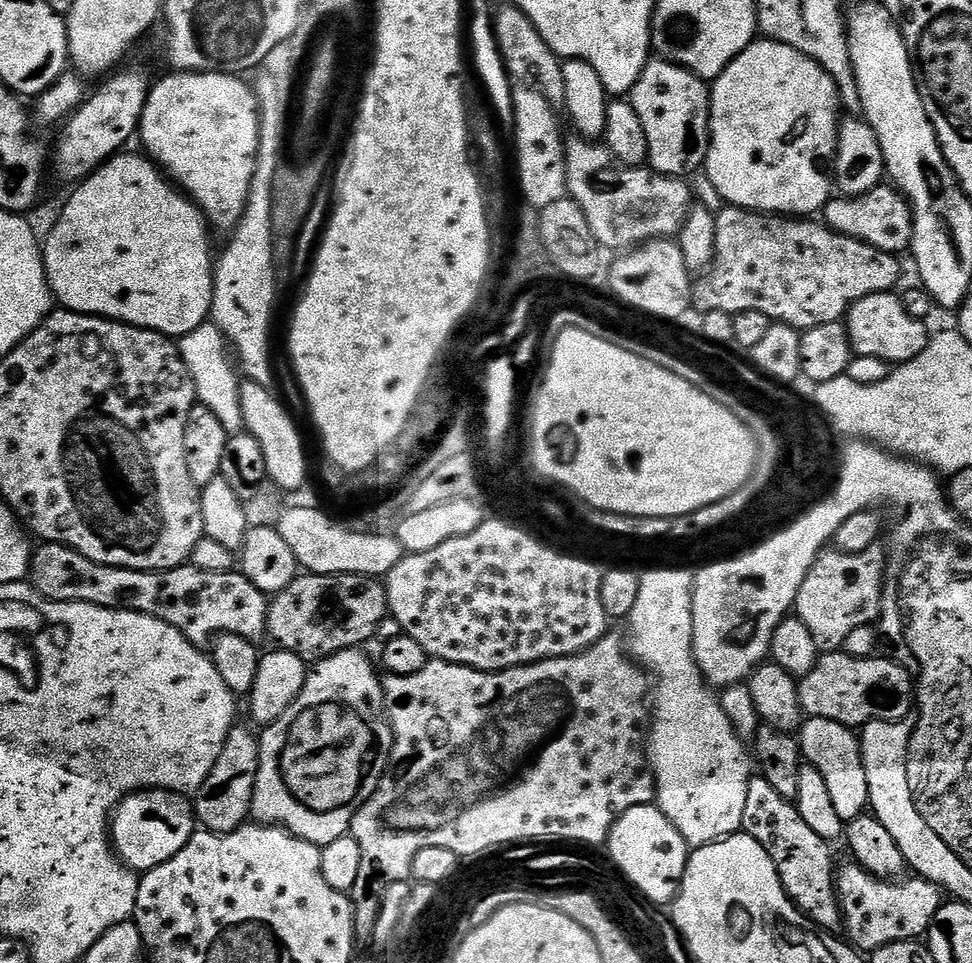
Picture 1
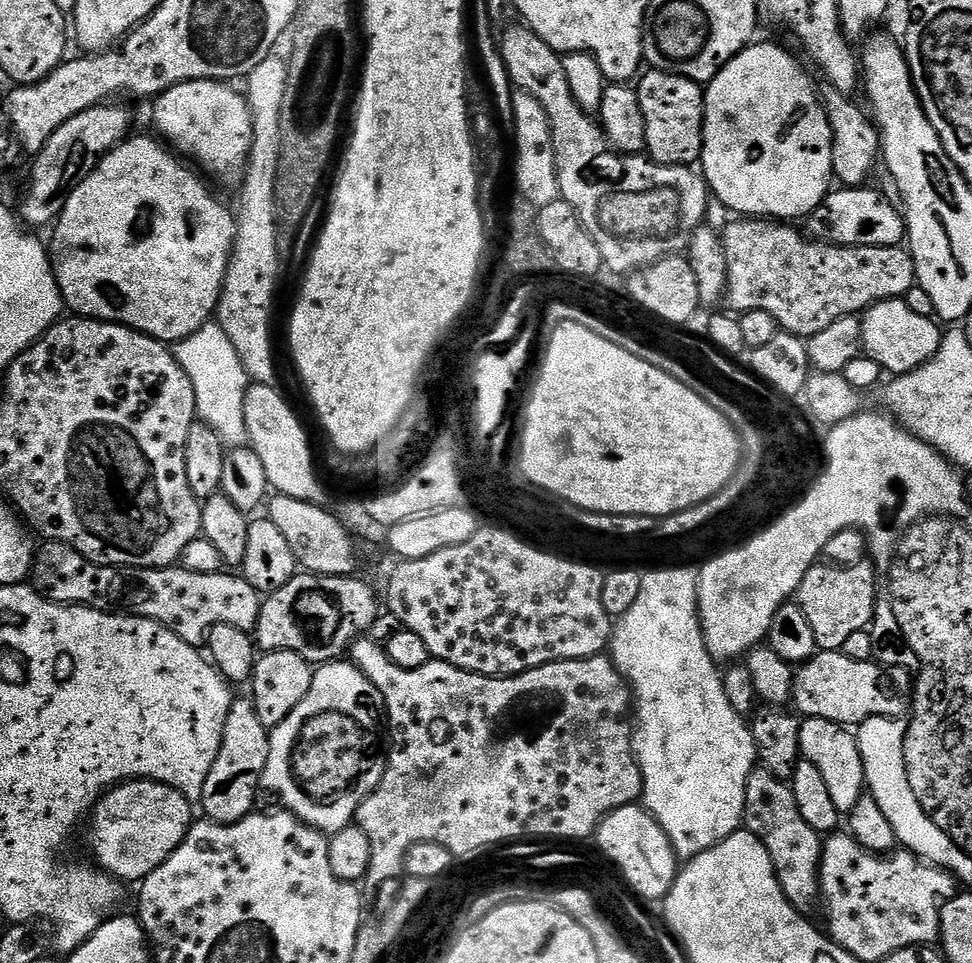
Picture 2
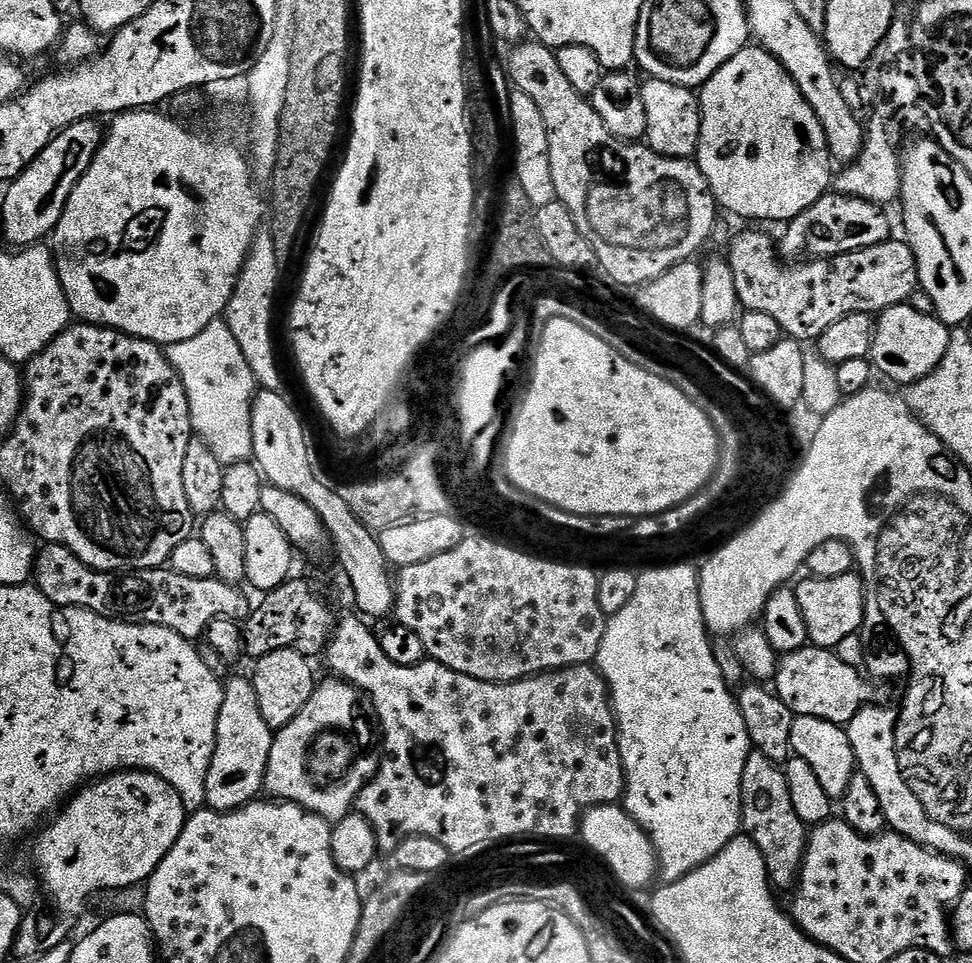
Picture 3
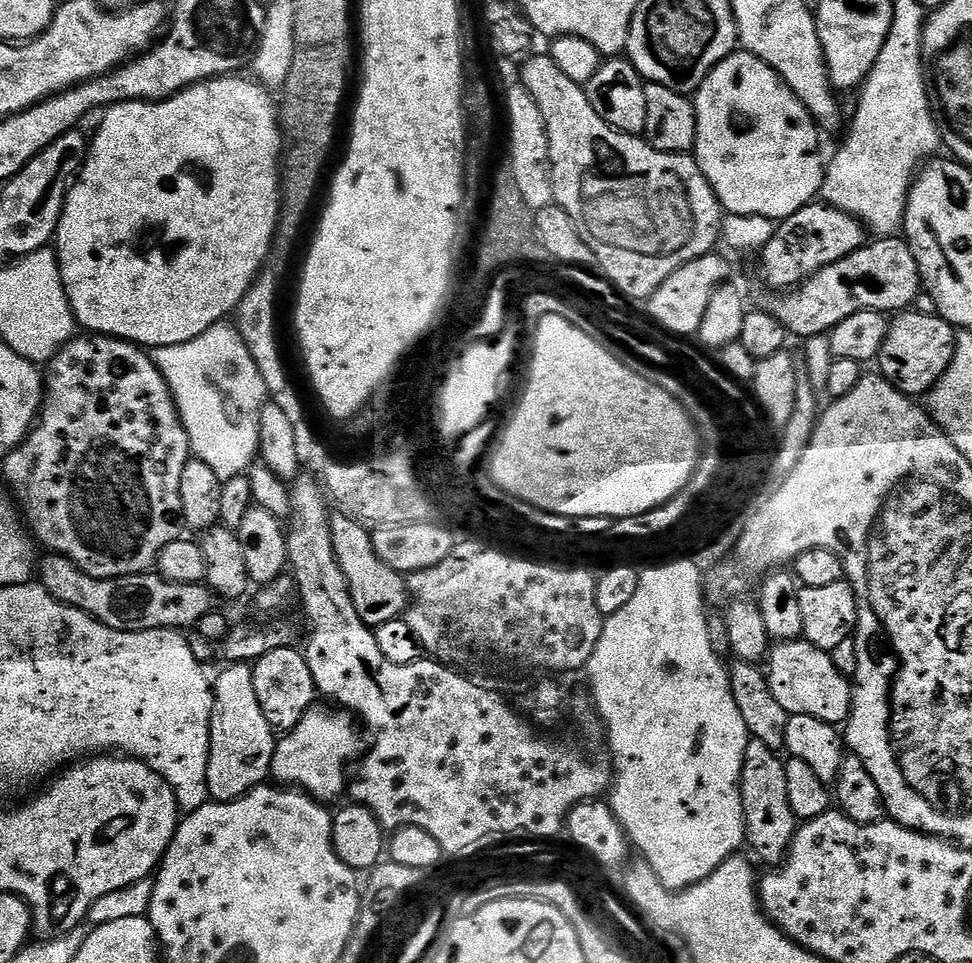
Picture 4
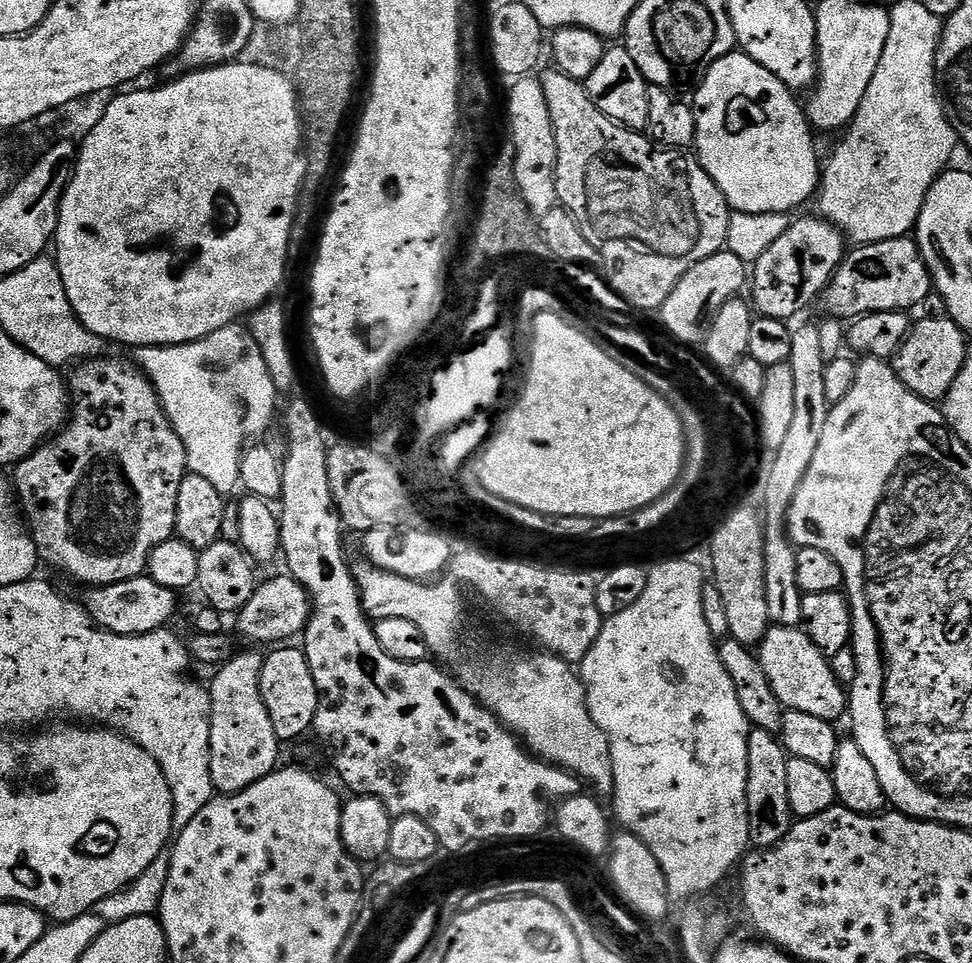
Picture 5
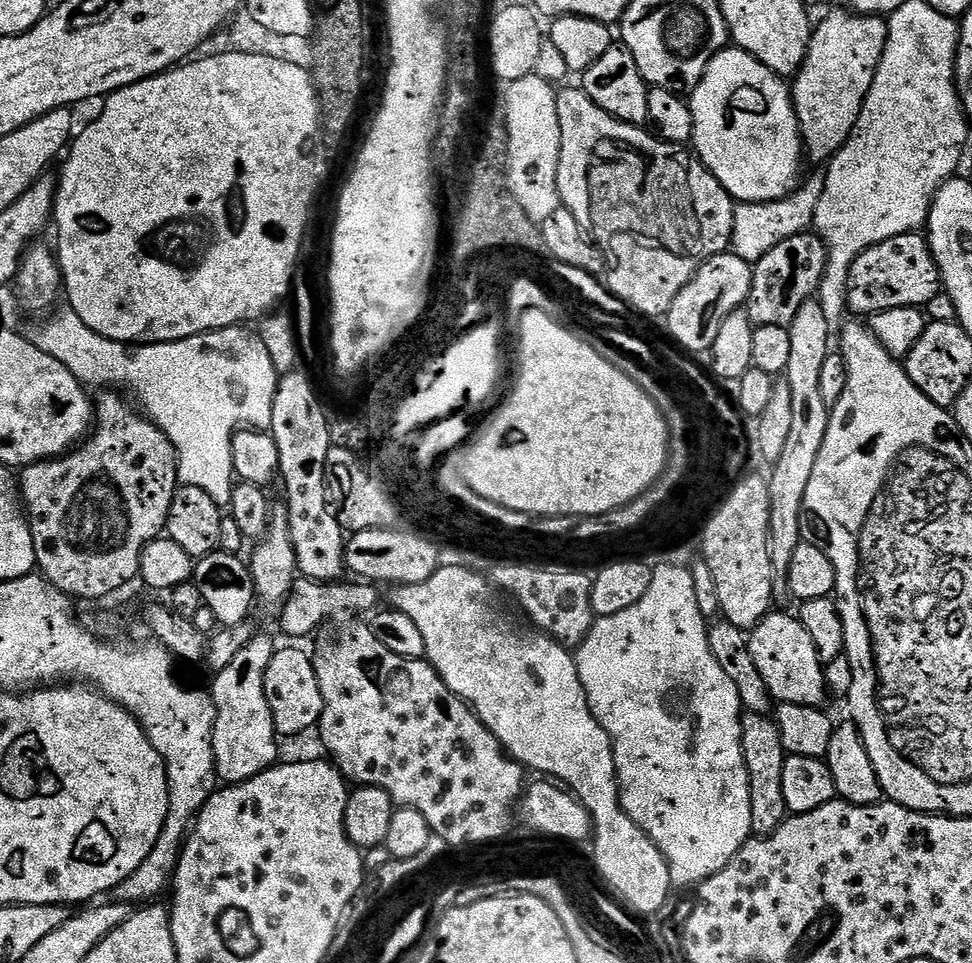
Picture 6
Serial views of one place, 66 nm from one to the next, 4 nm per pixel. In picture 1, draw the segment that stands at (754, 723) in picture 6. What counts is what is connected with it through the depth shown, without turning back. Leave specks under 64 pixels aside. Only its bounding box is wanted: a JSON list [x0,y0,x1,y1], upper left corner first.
[742,774,844,934]

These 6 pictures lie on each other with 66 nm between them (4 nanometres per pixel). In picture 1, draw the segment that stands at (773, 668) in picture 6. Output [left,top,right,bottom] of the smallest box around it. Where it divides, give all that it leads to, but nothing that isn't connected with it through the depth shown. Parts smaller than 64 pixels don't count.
[798,650,914,726]

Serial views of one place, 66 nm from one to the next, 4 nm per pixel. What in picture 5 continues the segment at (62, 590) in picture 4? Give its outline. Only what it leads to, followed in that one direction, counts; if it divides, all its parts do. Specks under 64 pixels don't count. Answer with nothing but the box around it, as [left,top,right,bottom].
[82,574,177,636]

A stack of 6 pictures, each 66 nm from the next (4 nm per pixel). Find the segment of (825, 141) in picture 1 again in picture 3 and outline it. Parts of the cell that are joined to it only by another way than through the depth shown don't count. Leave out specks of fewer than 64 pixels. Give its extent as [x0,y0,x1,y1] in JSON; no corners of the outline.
[694,46,834,222]

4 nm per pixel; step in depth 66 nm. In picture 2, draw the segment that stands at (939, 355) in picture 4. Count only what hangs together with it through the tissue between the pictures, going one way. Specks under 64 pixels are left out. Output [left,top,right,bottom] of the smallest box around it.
[860,298,942,376]

